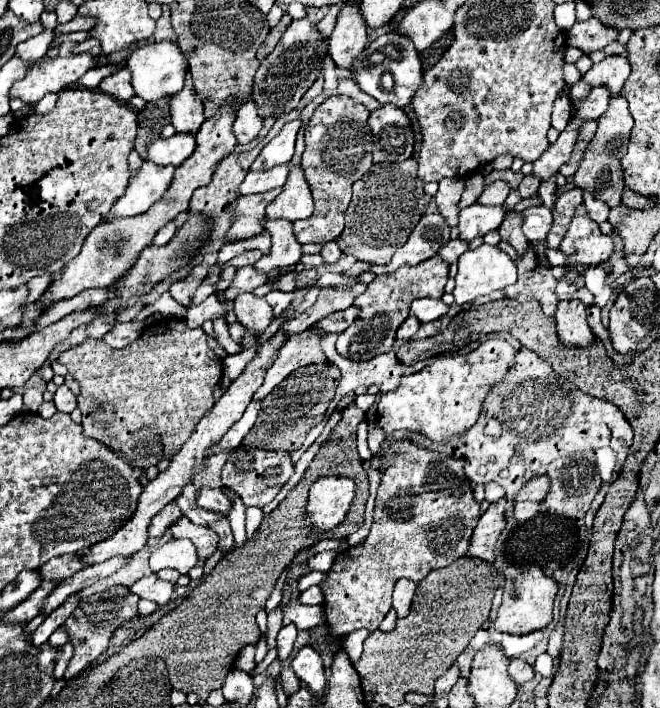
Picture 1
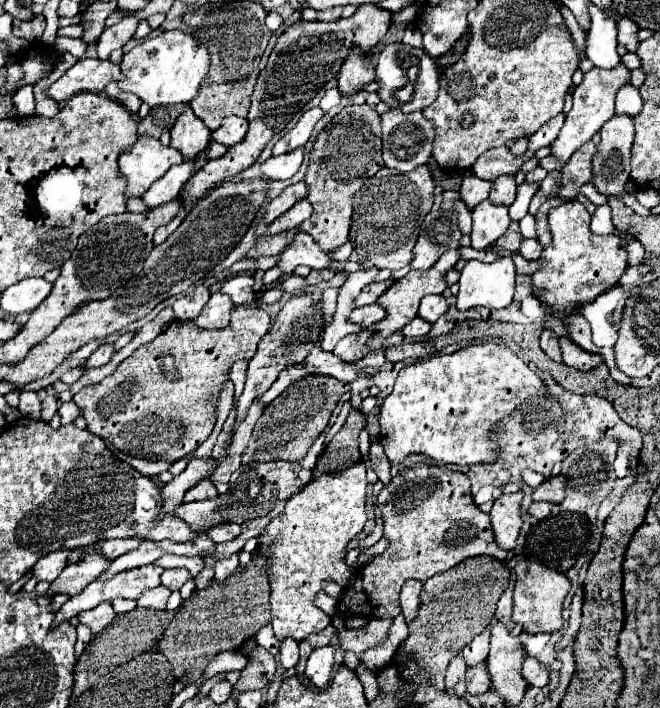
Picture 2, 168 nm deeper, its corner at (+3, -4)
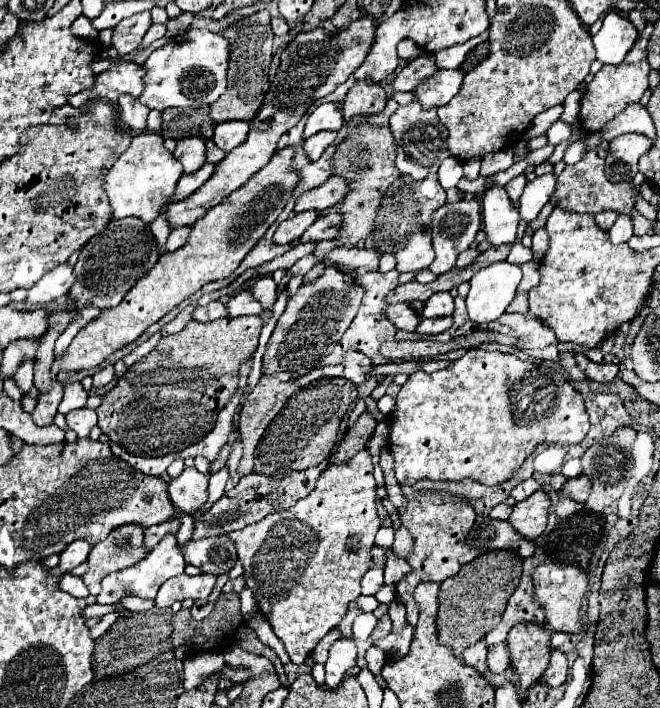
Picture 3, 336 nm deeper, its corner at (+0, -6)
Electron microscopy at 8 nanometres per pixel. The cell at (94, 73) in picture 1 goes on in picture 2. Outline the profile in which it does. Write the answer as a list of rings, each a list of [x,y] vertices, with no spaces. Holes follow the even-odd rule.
[[[170,30],[160,32],[156,38],[148,38],[142,44],[134,46],[124,54],[120,66],[126,78],[120,80],[118,86],[124,92],[136,94],[148,106],[154,108],[160,104],[188,104],[206,84],[210,54],[194,34],[188,34],[184,30]]]

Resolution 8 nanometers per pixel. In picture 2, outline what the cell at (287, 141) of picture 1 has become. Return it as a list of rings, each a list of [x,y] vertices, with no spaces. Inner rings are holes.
[[[316,106],[316,108],[308,110],[308,112],[304,112],[302,118],[298,120],[298,124],[296,124],[286,136],[282,136],[282,138],[278,140],[278,144],[274,146],[274,156],[304,146],[304,144],[310,140],[310,136],[312,136],[314,124],[316,124],[324,114],[326,114],[326,112],[324,112],[320,106]]]

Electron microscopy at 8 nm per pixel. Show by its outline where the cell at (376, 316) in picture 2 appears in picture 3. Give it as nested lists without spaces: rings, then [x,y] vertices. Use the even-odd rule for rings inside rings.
[[[395,304],[395,306],[387,306],[383,310],[383,314],[401,330],[415,330],[415,324],[419,324],[421,316],[415,316],[415,312],[411,312],[411,308],[407,304]]]

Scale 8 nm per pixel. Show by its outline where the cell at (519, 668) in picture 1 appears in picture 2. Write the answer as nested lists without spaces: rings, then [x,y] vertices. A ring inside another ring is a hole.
[[[528,656],[524,660],[522,672],[524,672],[524,678],[528,680],[530,686],[540,686],[542,688],[542,686],[546,686],[550,682],[550,670],[544,664],[540,664],[538,658]]]

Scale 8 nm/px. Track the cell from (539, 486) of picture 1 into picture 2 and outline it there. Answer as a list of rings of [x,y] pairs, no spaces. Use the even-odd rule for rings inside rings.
[[[554,476],[544,480],[536,490],[534,490],[534,500],[546,500],[560,504],[564,500],[564,490],[566,490],[566,478],[564,476]]]

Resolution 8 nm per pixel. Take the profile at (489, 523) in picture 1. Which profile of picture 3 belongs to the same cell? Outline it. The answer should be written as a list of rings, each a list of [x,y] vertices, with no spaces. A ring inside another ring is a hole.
[[[537,490],[529,498],[517,502],[513,506],[513,512],[509,516],[509,524],[525,540],[535,540],[545,530],[549,506],[551,506],[551,502],[549,502],[547,494],[543,490]]]

